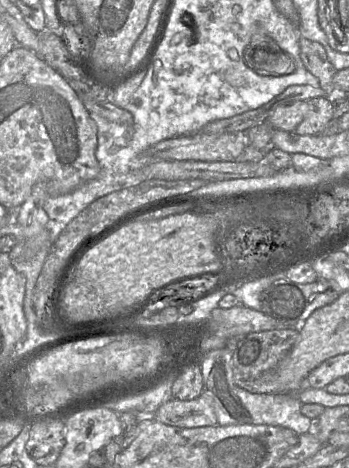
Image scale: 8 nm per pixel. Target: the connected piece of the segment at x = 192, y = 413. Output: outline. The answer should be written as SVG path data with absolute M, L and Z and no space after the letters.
M201 395L189 401L173 398L157 409L154 418L163 424L180 428L218 425L214 409Z

